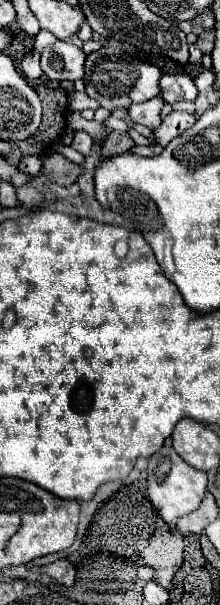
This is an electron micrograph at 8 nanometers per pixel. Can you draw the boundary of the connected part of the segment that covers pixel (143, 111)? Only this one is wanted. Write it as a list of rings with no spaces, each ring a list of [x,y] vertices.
[[[155,97],[151,101],[145,101],[145,103],[133,103],[128,109],[130,117],[137,123],[149,127],[149,129],[155,129],[159,123],[161,123],[161,109],[165,105],[165,99],[161,97]]]

